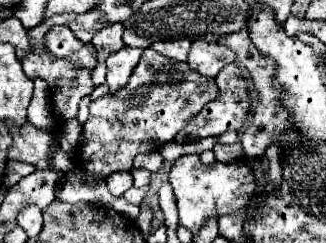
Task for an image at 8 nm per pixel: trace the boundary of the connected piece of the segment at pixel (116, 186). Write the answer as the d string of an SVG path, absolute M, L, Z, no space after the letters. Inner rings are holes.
M130 171L112 173L112 175L108 175L106 185L112 195L122 195L124 191L128 191L132 187L132 175L130 175Z

